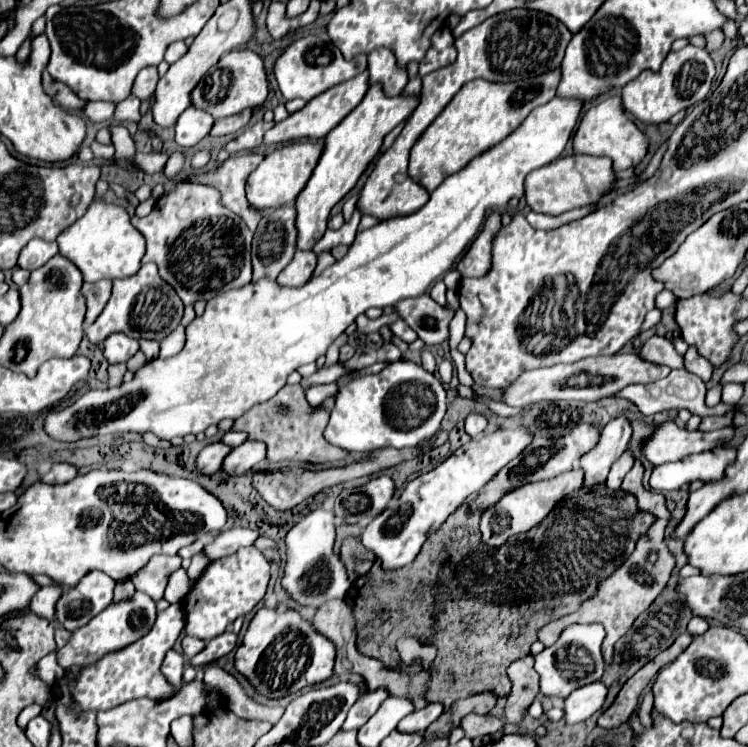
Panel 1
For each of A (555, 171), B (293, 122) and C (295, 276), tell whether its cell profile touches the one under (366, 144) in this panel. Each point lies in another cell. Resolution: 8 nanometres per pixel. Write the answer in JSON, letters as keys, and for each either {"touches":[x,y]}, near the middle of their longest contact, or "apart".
{"A":"apart","B":{"touches":[349,113]},"C":{"touches":[303,251]}}

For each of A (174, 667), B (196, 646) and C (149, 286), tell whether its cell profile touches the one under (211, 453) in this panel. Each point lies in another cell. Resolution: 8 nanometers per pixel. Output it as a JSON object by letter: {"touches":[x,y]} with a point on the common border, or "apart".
{"A":"apart","B":"apart","C":"apart"}

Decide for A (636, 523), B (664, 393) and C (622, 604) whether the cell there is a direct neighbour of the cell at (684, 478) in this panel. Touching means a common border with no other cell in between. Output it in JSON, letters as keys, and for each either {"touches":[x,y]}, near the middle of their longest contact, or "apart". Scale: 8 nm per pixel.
{"A":"apart","B":"apart","C":{"touches":[656,491]}}

